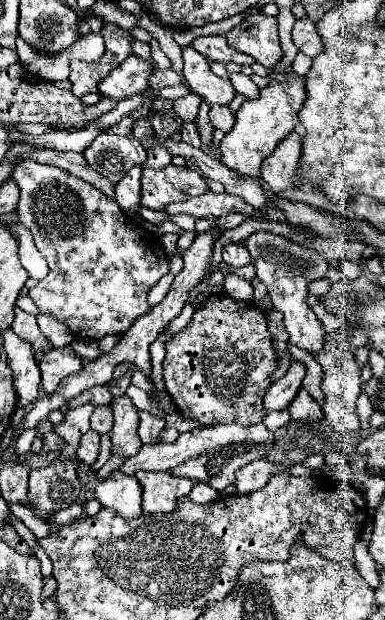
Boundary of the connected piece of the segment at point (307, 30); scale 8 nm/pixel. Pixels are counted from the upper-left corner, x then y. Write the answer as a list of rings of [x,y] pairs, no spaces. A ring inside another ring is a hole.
[[[307,16],[295,22],[291,38],[293,38],[293,44],[297,46],[297,50],[311,58],[315,58],[319,52],[323,52],[323,40],[317,34],[315,24]]]

